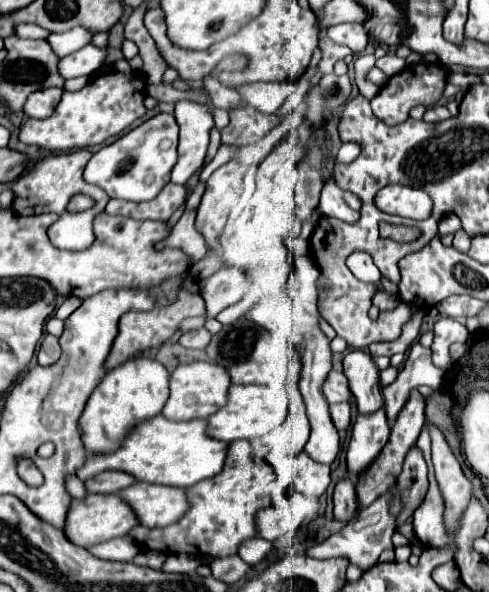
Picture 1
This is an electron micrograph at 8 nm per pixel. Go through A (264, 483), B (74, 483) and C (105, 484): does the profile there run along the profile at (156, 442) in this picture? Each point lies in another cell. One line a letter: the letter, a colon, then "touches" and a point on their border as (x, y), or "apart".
A: touches (215, 474)
B: touches (79, 478)
C: touches (116, 470)

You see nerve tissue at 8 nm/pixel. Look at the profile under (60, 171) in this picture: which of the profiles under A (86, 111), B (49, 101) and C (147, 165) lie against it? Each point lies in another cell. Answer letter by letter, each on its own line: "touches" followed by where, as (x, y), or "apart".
A: touches (70, 151)
B: apart
C: touches (93, 184)

